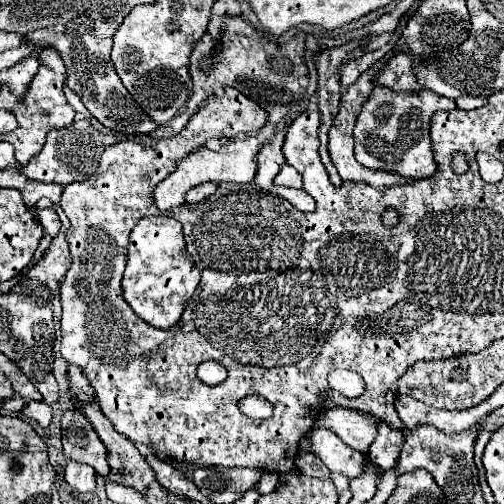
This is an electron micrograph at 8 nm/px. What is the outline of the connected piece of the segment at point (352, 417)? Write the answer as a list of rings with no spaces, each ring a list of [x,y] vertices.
[[[333,409],[319,413],[311,429],[325,427],[333,431],[339,439],[343,439],[347,445],[355,443],[355,449],[367,451],[369,443],[373,441],[373,435],[377,435],[379,423],[381,421],[373,419],[369,413],[361,413],[355,409]]]

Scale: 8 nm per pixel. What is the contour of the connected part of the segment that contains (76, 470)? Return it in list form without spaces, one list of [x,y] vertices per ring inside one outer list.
[[[67,461],[63,477],[77,493],[91,493],[95,489],[95,471],[89,465]]]

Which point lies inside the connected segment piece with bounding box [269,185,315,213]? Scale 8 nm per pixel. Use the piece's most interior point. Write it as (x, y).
(301, 199)

